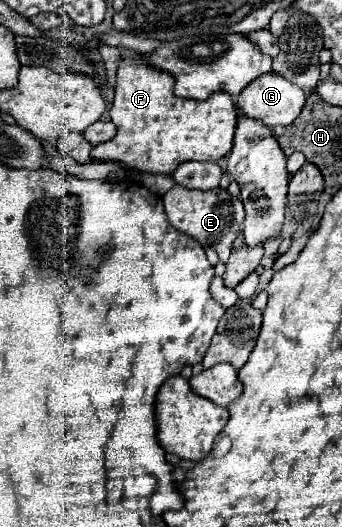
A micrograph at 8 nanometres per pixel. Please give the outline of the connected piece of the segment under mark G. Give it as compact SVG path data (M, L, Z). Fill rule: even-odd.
M267 72L251 82L237 98L237 108L261 120L267 126L293 124L305 106L305 92L279 76L277 72Z

